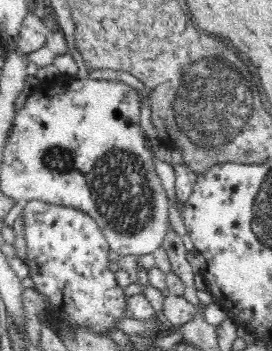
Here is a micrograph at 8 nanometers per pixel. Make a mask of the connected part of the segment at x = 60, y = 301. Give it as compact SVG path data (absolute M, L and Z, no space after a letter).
M28 200L20 208L27 246L27 257L23 263L29 267L29 276L33 279L35 290L49 300L47 320L67 327L81 327L101 335L115 330L117 322L127 317L125 308L128 297L124 288L117 283L114 272L109 270L110 247L97 222L77 208L40 200Z

